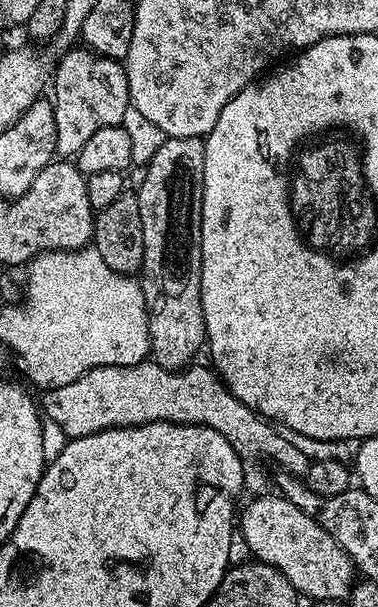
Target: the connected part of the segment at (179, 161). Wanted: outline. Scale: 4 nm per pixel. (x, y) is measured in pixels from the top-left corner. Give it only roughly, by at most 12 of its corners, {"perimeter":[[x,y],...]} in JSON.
{"perimeter":[[164,137],[137,187],[150,357],[182,370],[201,308],[203,138]]}

